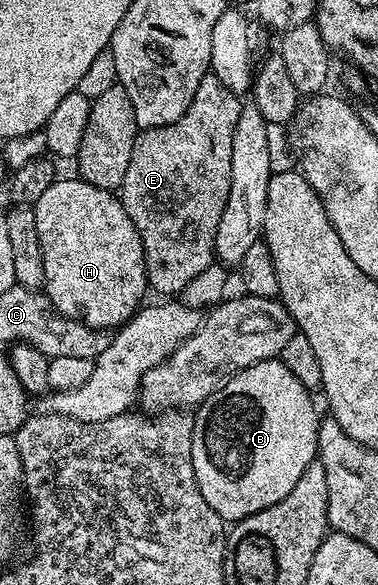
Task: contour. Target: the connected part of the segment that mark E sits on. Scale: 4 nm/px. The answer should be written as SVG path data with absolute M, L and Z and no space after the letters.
M207 75L199 83L187 111L183 111L175 123L138 132L131 147L127 175L123 175L119 186L119 196L121 206L139 231L145 280L152 292L154 289L165 293L161 295L181 295L184 288L215 261L215 231L227 203L227 191L231 189L231 139L235 135L235 123L239 123L242 104L238 94L227 91L217 77Z

